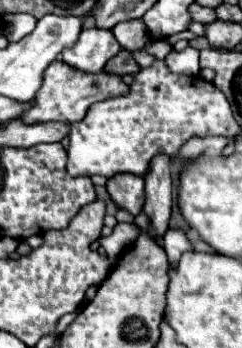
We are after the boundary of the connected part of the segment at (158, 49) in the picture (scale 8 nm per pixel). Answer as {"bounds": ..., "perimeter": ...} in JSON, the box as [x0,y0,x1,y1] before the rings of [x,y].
{"bounds":[145,40,172,60],"perimeter":[[[167,40],[148,41],[145,50],[156,59],[163,60],[172,50],[172,45]]]}

